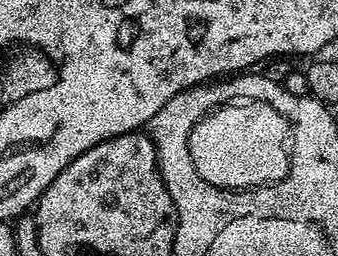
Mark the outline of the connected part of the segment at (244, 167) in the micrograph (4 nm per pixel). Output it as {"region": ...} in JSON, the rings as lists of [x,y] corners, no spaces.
{"region":[[[260,100],[230,102],[213,109],[191,130],[189,153],[195,170],[216,188],[248,190],[278,184],[289,173],[289,121]]]}

